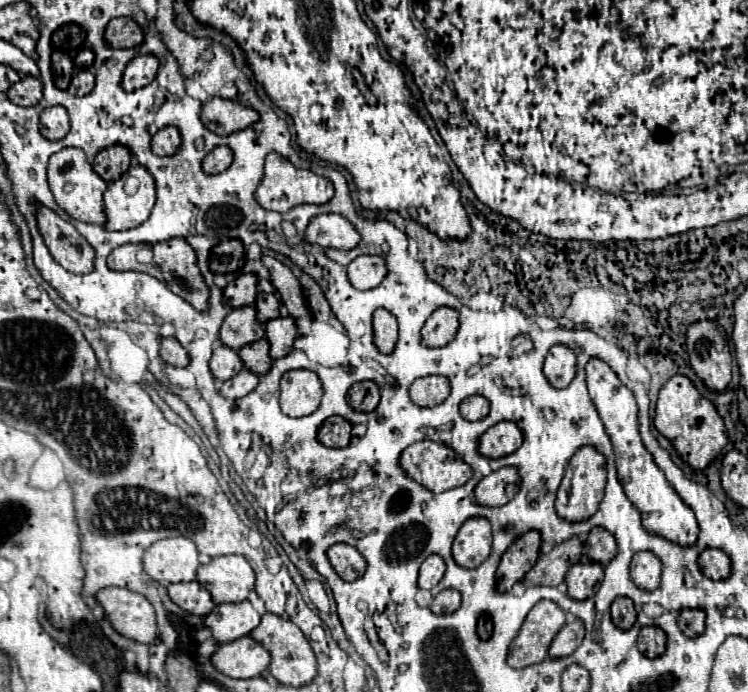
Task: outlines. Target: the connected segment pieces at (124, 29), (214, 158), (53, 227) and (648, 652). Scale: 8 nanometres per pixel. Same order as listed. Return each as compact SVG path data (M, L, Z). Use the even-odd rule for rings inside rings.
M116 17L106 27L106 41L112 47L138 47L144 41L144 33L134 19Z
M216 147L204 157L202 169L204 169L204 173L210 173L210 175L222 173L230 167L232 159L234 159L234 153L232 153L230 147Z
M38 207L38 227L52 257L70 273L92 273L96 251L76 231L76 227L58 217L48 207Z
M656 625L642 627L640 635L638 635L638 649L646 657L662 655L664 649L666 649L666 633L660 627L656 627Z

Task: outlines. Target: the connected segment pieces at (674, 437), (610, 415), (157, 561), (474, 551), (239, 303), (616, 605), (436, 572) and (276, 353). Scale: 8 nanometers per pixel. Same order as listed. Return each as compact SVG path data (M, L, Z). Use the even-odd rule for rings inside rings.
M686 375L670 377L660 389L654 425L664 437L674 443L682 459L694 469L704 469L716 455L720 455L720 451L728 443L728 433L716 407L704 395L700 395L700 391Z
M592 357L586 363L586 383L590 397L596 405L596 411L606 427L606 433L612 439L612 447L616 453L618 477L624 483L624 493L636 505L642 515L642 525L646 531L656 533L668 541L678 545L692 545L698 537L698 523L694 511L680 499L676 489L668 483L664 471L654 463L654 457L642 443L638 429L638 405L634 393L618 379L618 375L608 367L606 361Z
M188 537L160 539L144 555L146 573L162 585L194 581L200 567L198 549Z
M470 517L468 521L462 523L452 555L454 561L466 569L478 567L488 555L490 555L490 545L492 545L492 525L484 517Z
M244 273L238 275L236 281L228 283L228 287L224 289L224 303L230 307L244 307L244 305L252 305L256 301L258 295L258 277L254 273Z
M618 597L612 603L612 621L620 629L630 629L636 623L636 607L630 597Z
M430 555L422 567L420 567L420 577L418 577L418 587L420 589L432 589L440 583L440 579L446 573L446 563L440 555Z
M278 317L266 323L266 339L270 343L270 357L280 359L292 351L298 329L292 317Z

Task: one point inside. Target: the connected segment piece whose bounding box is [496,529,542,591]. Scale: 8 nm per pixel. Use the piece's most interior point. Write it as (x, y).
(524, 552)

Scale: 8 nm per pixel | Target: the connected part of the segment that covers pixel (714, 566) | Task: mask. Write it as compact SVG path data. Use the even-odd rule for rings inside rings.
M704 549L698 557L698 565L702 573L714 581L726 579L730 575L730 559L722 549Z

